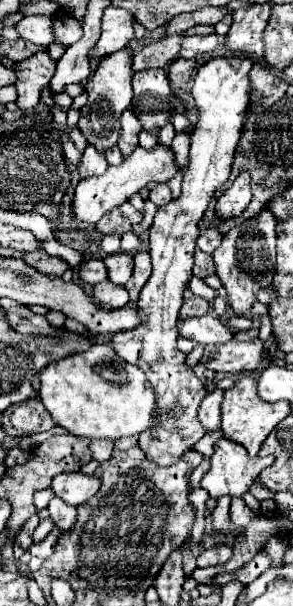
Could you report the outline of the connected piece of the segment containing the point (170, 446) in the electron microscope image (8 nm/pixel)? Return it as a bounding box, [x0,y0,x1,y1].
[112,58,252,466]

